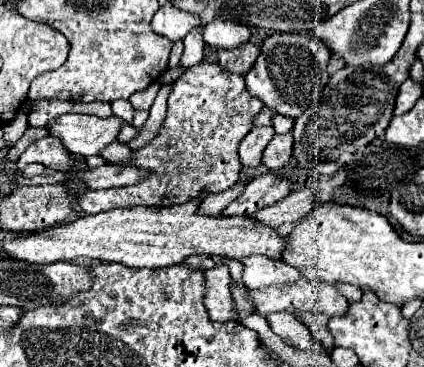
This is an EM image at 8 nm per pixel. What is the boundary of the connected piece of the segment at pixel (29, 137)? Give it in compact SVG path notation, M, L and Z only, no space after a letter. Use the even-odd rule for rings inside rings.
M30 127L30 129L24 133L24 137L22 137L20 141L22 141L22 143L28 147L28 145L32 145L36 139L42 139L42 137L46 137L46 135L48 135L48 133L44 131L44 127L40 127L40 129Z

